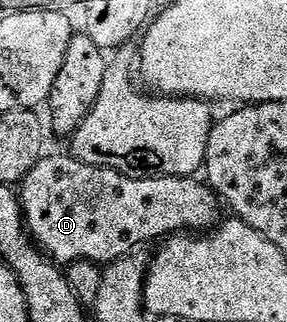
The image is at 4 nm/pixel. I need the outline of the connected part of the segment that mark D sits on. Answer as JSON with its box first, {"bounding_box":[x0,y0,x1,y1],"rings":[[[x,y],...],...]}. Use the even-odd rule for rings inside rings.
{"bounding_box":[21,155,221,266],"rings":[[[44,155],[37,166],[29,170],[21,185],[26,229],[35,244],[59,266],[68,266],[78,260],[106,266],[130,257],[138,244],[147,244],[155,239],[158,241],[168,234],[206,234],[221,223],[220,197],[202,179],[190,176],[146,176],[144,180],[138,180],[117,170],[89,166],[75,159],[74,155],[66,155]]]}

